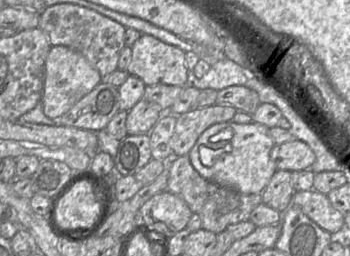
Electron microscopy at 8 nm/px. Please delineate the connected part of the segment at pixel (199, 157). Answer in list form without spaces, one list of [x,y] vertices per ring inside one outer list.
[[[226,121],[204,130],[188,157],[194,169],[205,179],[243,194],[257,194],[262,193],[277,171],[271,159],[274,145],[269,127],[256,122],[238,124]]]

